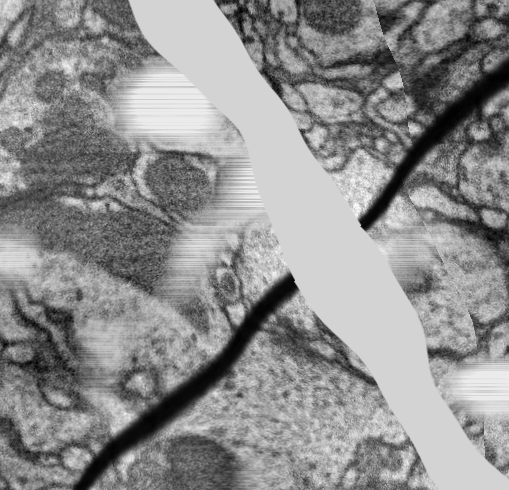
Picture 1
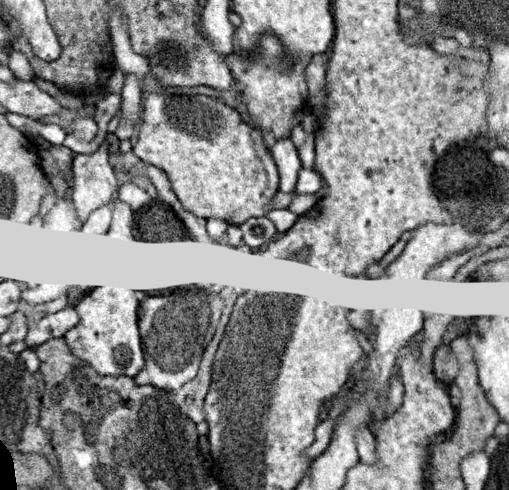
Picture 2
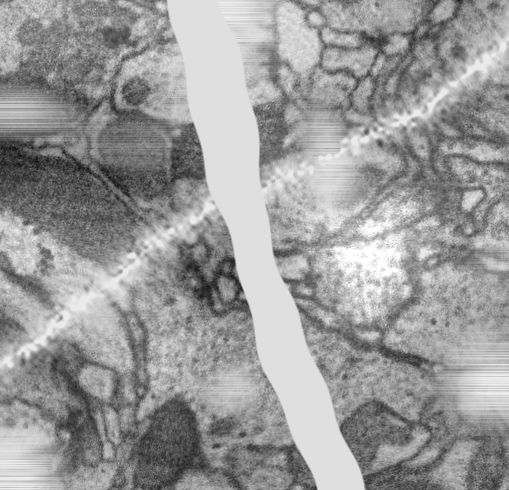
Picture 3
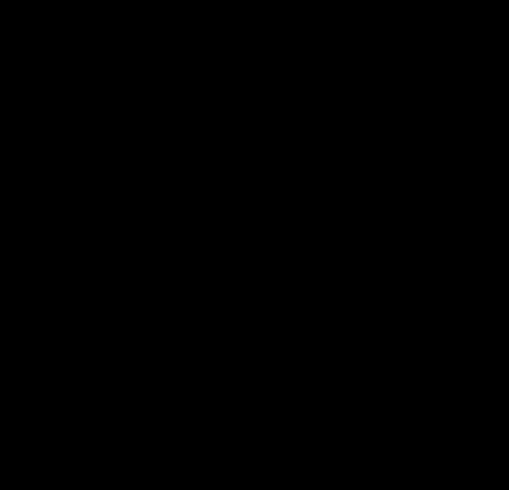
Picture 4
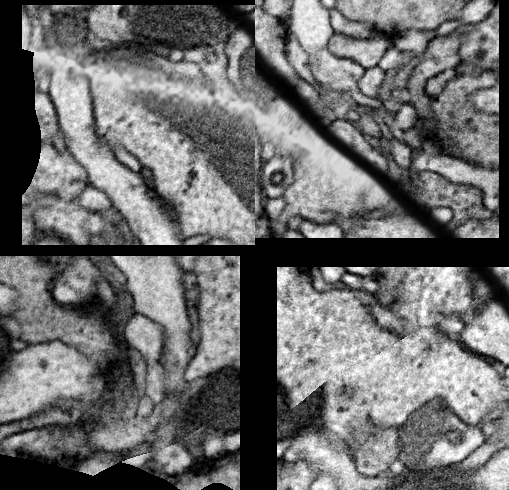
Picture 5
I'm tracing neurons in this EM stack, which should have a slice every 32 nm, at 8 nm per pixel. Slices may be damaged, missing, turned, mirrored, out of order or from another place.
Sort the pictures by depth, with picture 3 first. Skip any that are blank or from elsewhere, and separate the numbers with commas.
3, 5, 2, 1

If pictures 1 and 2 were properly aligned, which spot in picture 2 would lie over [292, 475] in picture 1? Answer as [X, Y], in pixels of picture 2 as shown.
[456, 105]

